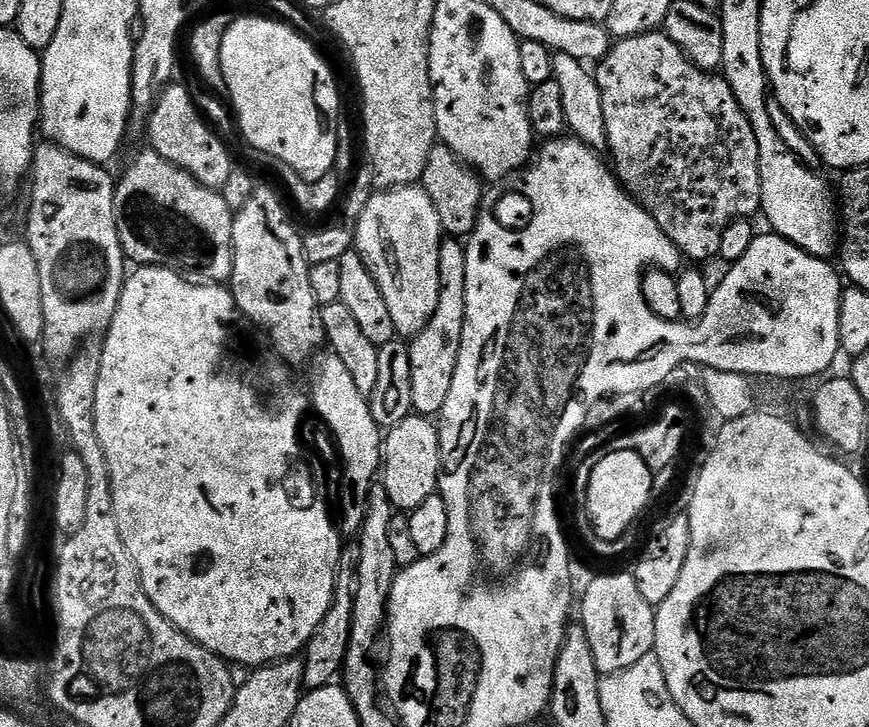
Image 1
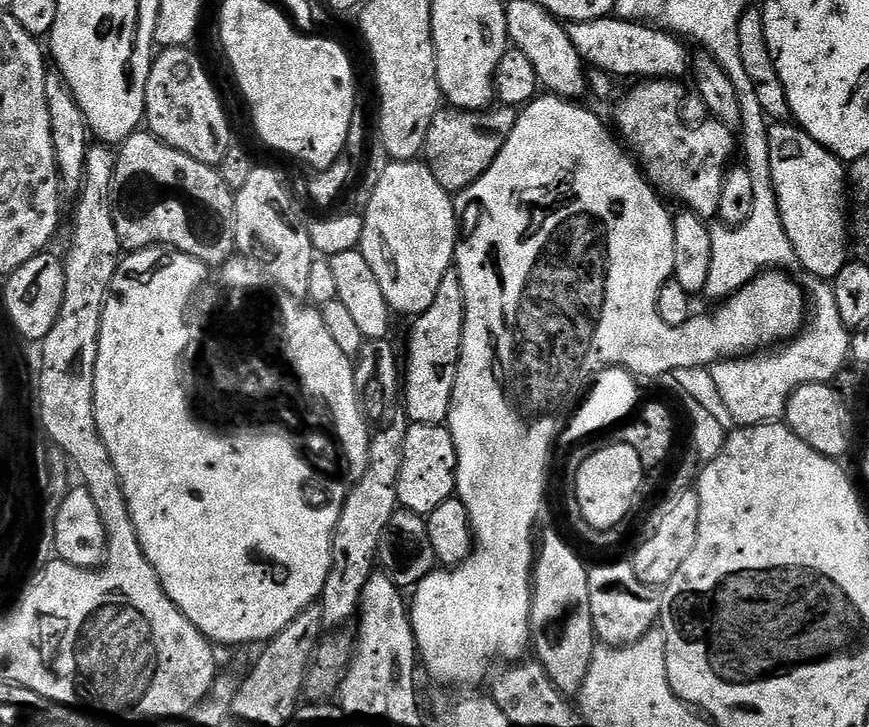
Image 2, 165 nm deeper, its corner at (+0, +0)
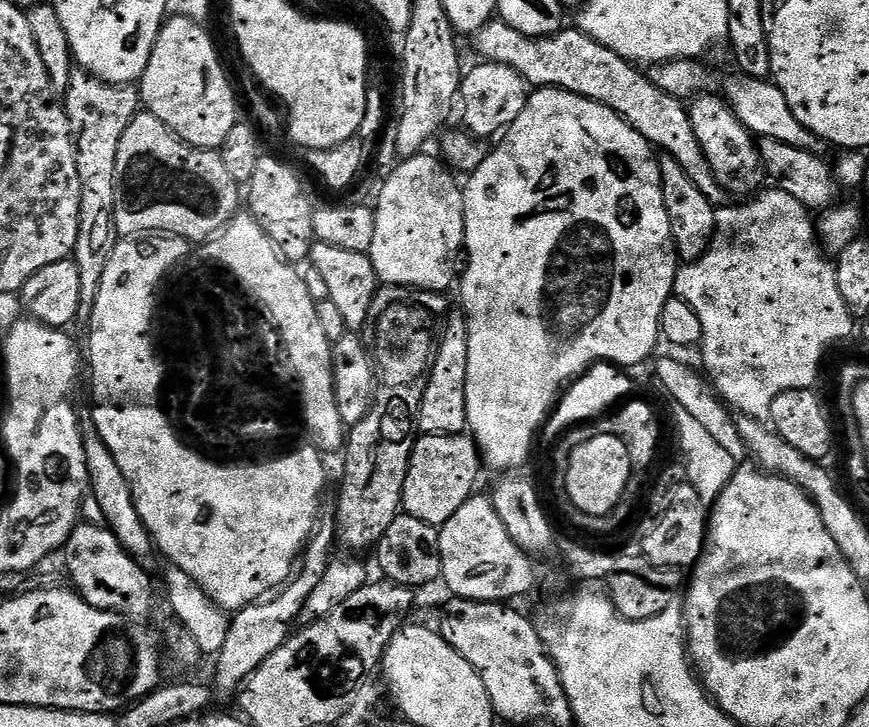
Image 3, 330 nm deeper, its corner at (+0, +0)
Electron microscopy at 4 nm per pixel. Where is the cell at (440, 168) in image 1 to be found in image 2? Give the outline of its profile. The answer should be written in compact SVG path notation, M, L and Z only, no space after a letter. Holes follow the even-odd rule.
M504 105L495 108L479 113L444 108L436 112L431 120L422 156L438 184L450 194L467 191L493 164L506 138L513 132L519 109Z

